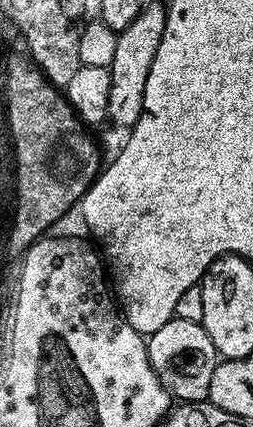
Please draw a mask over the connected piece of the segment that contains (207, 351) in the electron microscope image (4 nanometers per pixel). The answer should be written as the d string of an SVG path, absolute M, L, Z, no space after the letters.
M170 320L148 337L146 349L152 362L152 370L156 370L160 382L170 391L175 401L202 402L209 397L212 374L220 362L220 357L212 346L212 338L208 338L201 324Z

